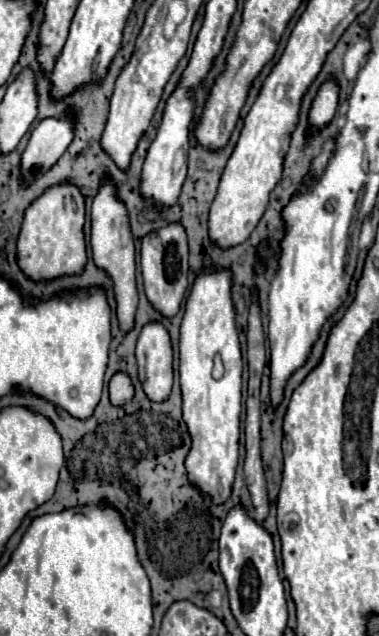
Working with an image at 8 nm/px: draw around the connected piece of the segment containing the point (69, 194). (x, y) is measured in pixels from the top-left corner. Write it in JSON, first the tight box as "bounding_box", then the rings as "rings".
{"bounding_box":[18,180,86,280],"rings":[[[64,180],[48,186],[24,214],[20,238],[18,238],[18,264],[32,280],[52,280],[62,274],[78,274],[86,264],[86,240],[84,240],[84,194],[82,190]]]}

